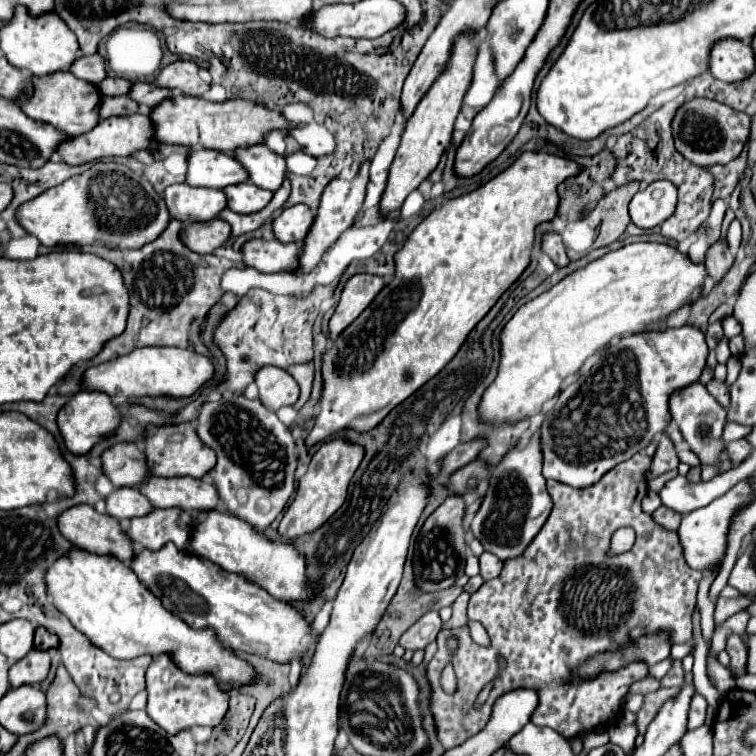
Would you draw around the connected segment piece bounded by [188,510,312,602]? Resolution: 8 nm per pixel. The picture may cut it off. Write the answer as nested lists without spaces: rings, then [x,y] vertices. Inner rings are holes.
[[[222,510],[196,512],[192,516],[192,532],[190,532],[188,548],[196,556],[204,556],[228,572],[244,574],[250,582],[268,590],[278,600],[284,602],[300,600],[300,598],[306,600],[312,596],[312,592],[306,590],[308,580],[306,580],[304,556],[292,544],[266,540],[264,534],[254,532],[252,526],[248,526],[244,520],[228,512]]]

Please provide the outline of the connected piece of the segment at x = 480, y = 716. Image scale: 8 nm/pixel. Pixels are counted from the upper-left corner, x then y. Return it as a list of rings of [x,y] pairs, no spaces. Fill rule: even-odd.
[[[638,452],[626,462],[616,464],[594,486],[588,488],[572,488],[562,482],[548,480],[546,486],[554,500],[554,508],[550,518],[542,526],[542,532],[538,532],[538,536],[530,542],[530,546],[522,556],[504,562],[504,570],[498,578],[484,582],[482,588],[470,598],[468,620],[478,620],[486,628],[492,646],[490,648],[478,646],[472,640],[468,626],[460,626],[454,630],[444,628],[438,634],[436,640],[438,650],[426,668],[426,678],[432,688],[430,712],[436,724],[436,738],[444,748],[462,744],[466,738],[478,734],[478,730],[482,730],[488,724],[494,702],[502,694],[518,688],[532,688],[538,694],[538,708],[532,714],[532,724],[536,726],[548,726],[564,738],[576,738],[592,730],[610,728],[618,722],[618,716],[622,712],[622,700],[628,694],[628,688],[634,682],[644,680],[648,676],[648,664],[636,660],[620,670],[600,672],[598,676],[588,680],[574,680],[574,672],[582,664],[590,662],[594,656],[616,652],[624,646],[636,644],[646,634],[670,632],[670,644],[692,640],[692,612],[696,604],[698,586],[704,574],[688,566],[684,558],[684,548],[678,540],[678,532],[662,528],[660,524],[654,522],[650,514],[642,512],[640,502],[648,490],[646,484],[648,470],[650,470],[650,456]],[[626,526],[634,528],[636,532],[634,546],[628,552],[608,556],[612,534],[618,528],[626,528]],[[450,634],[456,634],[460,638],[460,648],[456,654],[448,654],[446,648],[446,638]],[[498,656],[504,656],[506,660],[506,668],[502,672],[498,670],[498,666],[494,666],[494,660]],[[448,660],[452,662],[456,674],[454,694],[444,692],[440,686],[440,674],[448,664]],[[492,680],[494,686],[490,690],[488,700],[480,708],[476,708],[474,702],[480,690]]]

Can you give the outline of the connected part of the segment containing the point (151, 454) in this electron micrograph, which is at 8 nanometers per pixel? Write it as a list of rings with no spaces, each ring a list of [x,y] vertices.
[[[190,422],[176,424],[176,426],[172,426],[172,424],[168,424],[168,426],[148,424],[144,428],[144,446],[146,446],[146,464],[148,464],[150,472],[156,476],[202,478],[216,464],[214,450],[200,442],[200,438]]]

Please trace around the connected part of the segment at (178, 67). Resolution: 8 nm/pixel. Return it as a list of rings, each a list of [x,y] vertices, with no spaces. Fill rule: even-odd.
[[[178,60],[164,66],[156,76],[156,86],[170,88],[188,96],[202,96],[208,90],[208,84],[202,82],[198,76],[198,66],[186,60]]]

